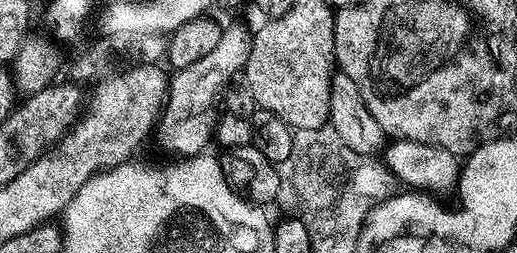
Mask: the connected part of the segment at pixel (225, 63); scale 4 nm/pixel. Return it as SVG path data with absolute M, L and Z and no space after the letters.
M227 23L220 34L220 43L205 58L200 58L200 62L192 62L188 74L169 77L166 103L156 125L156 137L168 151L178 152L174 154L198 154L212 140L216 132L214 107L217 104L219 107L220 97L231 83L229 80L245 69L248 54L252 54L253 41L254 32L251 29L246 29L242 24Z

